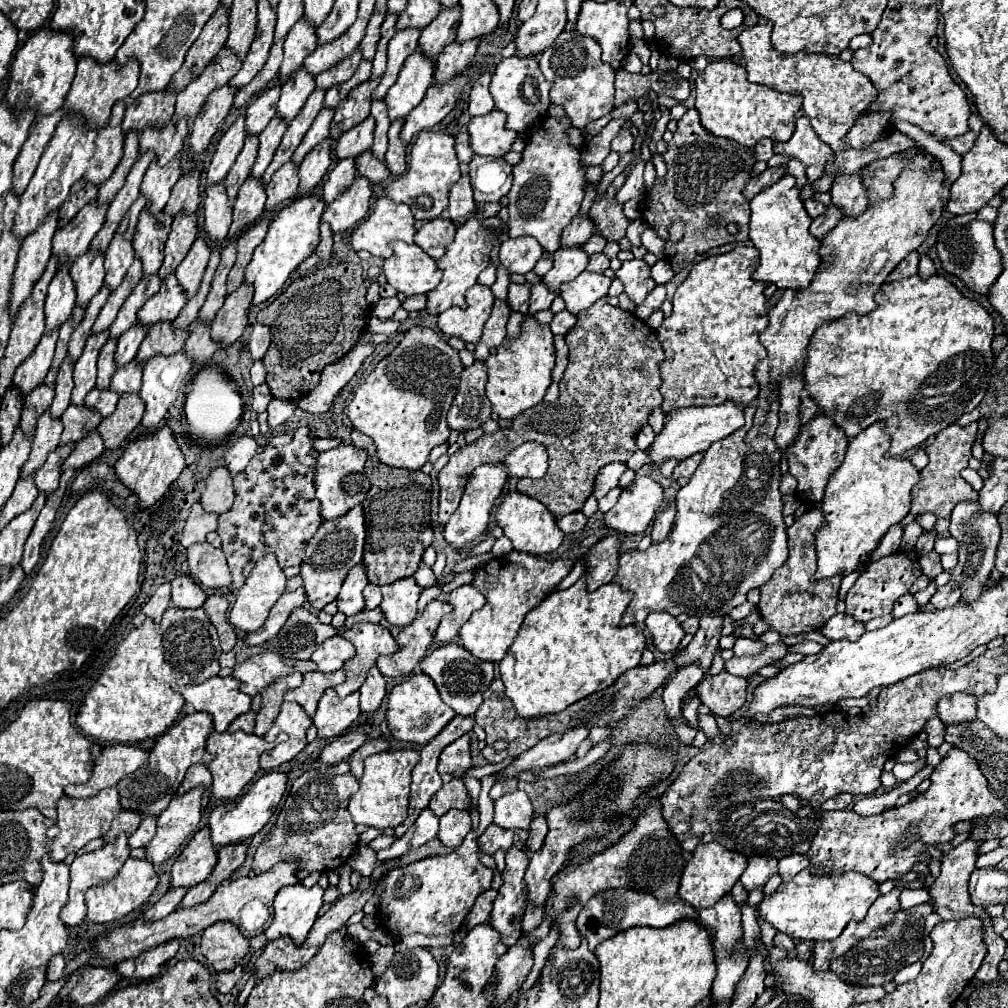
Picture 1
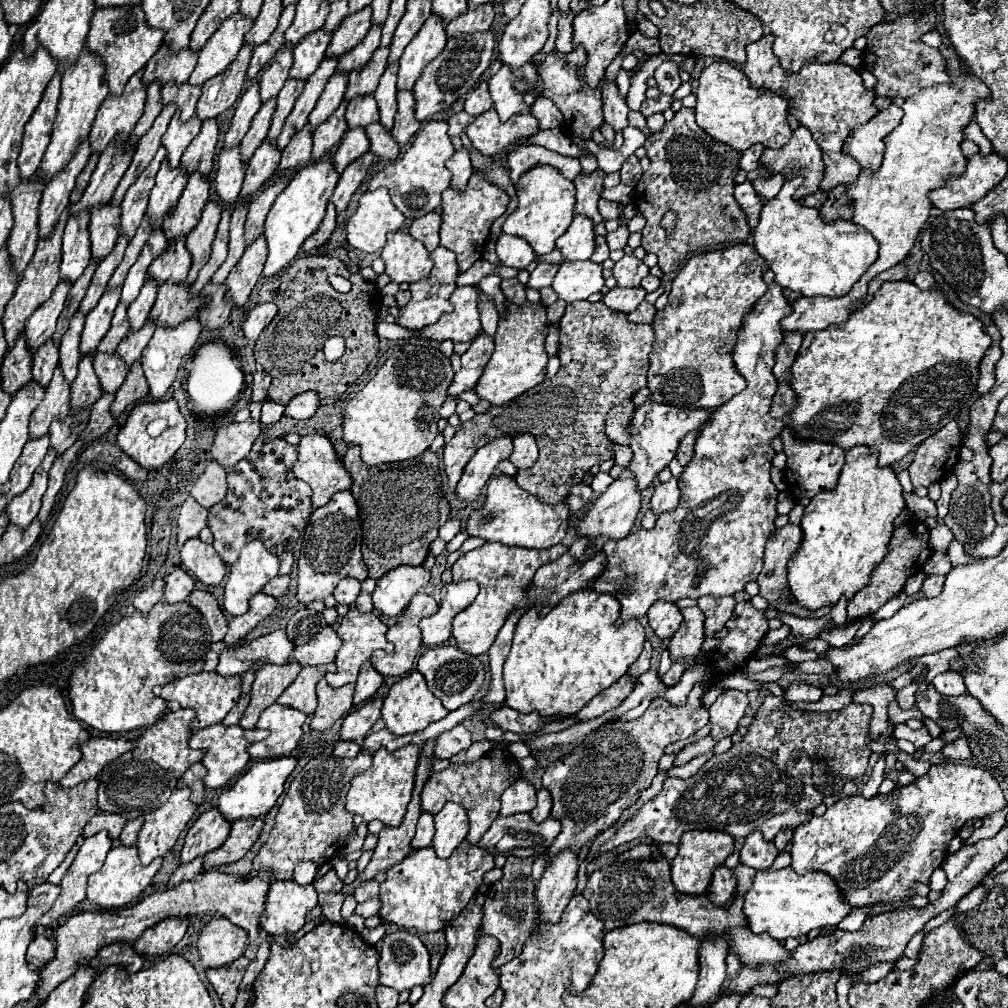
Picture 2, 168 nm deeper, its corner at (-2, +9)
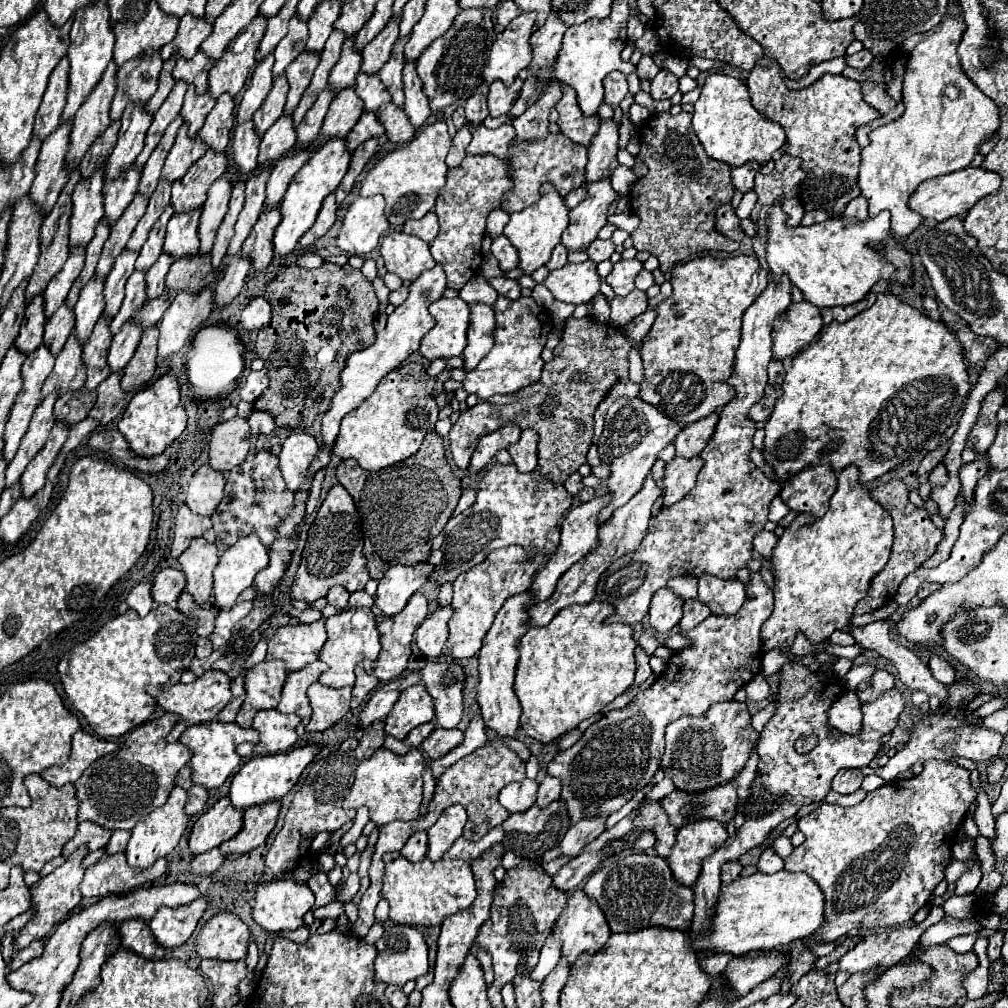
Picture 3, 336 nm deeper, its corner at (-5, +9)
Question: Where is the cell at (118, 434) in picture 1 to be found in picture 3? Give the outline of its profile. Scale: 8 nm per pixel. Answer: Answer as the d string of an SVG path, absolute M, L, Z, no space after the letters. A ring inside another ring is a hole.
M153 328L153 332L143 332L133 358L123 370L121 390L133 392L147 388L155 374L155 366L157 366L155 358L157 358L157 328Z

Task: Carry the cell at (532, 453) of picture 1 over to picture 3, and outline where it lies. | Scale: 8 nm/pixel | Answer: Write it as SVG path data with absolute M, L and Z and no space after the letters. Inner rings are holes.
M523 430L521 440L509 446L509 454L519 472L531 472L537 466L537 442L539 442L537 432Z

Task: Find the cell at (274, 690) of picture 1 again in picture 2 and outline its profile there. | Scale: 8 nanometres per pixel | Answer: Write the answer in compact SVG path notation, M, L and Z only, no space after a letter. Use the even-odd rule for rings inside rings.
M288 662L282 666L276 664L264 664L260 670L256 670L256 680L252 684L250 704L240 720L240 726L244 730L250 730L256 726L262 710L272 706L278 696L294 682L294 678L300 674L302 666L298 662Z

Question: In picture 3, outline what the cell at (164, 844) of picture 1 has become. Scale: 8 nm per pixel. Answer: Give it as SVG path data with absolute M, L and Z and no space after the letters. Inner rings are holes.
M175 786L169 800L163 806L155 808L151 814L145 816L145 820L135 824L135 828L131 830L129 846L125 850L127 862L131 866L135 866L135 868L153 866L157 858L167 856L179 844L179 838L181 838L181 834L185 832L185 828L189 824L189 816L185 814L185 802L187 802L187 792L183 788L179 788L179 786Z

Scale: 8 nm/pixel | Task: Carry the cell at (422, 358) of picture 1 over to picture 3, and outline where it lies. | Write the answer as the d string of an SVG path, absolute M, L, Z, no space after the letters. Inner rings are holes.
M405 362L399 368L395 368L393 372L389 372L387 376L383 376L381 382L377 384L377 388L373 390L373 394L367 400L363 400L359 408L351 410L343 418L333 452L343 460L355 458L363 470L381 470L381 468L387 468L391 464L397 464L397 462L413 456L421 448L425 434L431 432L437 422L439 408L437 408L437 402L433 396L435 382L437 382L437 376L429 376L427 368L419 362Z

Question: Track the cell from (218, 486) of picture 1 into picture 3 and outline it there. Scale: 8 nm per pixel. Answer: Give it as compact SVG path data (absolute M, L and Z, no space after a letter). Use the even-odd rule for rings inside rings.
M201 466L189 486L187 486L187 500L185 504L201 516L211 516L217 504L223 498L223 488L225 488L225 478L221 472L213 470L211 466Z

